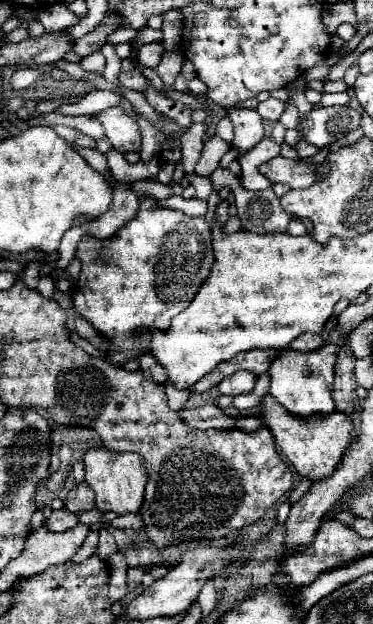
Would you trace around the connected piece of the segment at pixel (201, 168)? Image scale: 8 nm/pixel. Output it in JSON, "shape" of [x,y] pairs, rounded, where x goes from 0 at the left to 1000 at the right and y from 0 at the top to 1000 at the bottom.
{"shape":[[[574,218],[547,229],[539,255],[523,268],[523,277],[534,280],[566,280],[566,274],[582,271],[601,247],[609,245],[617,234],[592,221]]]}

